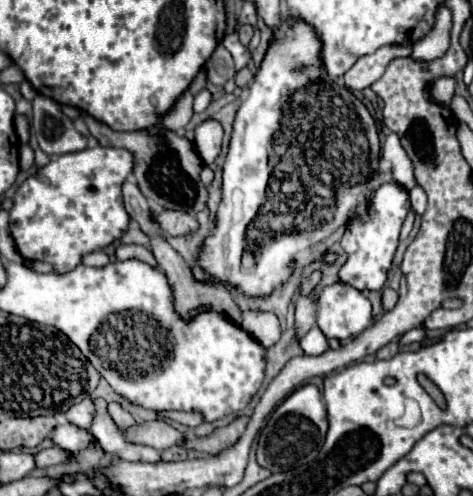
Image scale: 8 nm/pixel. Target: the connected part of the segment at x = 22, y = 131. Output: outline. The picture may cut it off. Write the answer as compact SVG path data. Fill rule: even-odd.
M16 114L14 126L16 126L16 132L18 132L20 142L22 142L22 144L28 144L28 138L30 138L30 124L28 124L28 118L26 118L24 114Z

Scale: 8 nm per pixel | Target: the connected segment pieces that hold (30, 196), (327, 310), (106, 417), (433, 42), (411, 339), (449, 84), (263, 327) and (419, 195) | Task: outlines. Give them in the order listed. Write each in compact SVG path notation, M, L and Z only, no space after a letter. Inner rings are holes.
M96 146L72 154L62 154L56 160L50 160L34 176L28 176L16 188L14 206L10 210L10 234L22 258L50 262L56 274L66 274L82 262L82 256L96 250L104 250L112 242L120 240L130 228L128 212L124 210L122 202L122 182L128 178L130 172L132 172L132 154L128 150L112 146ZM100 166L104 168L102 174L98 172Z
M330 284L318 298L318 328L326 338L346 340L372 324L372 304L348 284Z
M92 398L92 404L94 404L94 418L92 418L90 432L102 444L104 452L114 454L122 460L130 460L130 462L156 462L156 460L160 460L158 450L148 448L148 446L140 446L140 444L128 444L124 440L122 430L116 426L116 422L110 418L110 414L106 410L108 402L104 398Z
M440 6L436 12L436 22L434 22L432 30L414 44L412 56L418 60L434 60L436 56L444 56L444 52L448 50L450 22L452 22L452 16L450 16L448 8Z
M412 328L408 330L402 338L400 338L400 346L408 346L408 344L414 344L414 342L422 342L426 338L426 328Z
M440 78L440 80L434 80L432 88L430 88L430 94L436 102L440 104L448 104L448 100L454 96L456 92L456 80L454 78Z
M244 312L242 328L264 348L274 346L280 340L280 322L272 312Z
M414 186L410 190L410 202L412 202L412 210L422 216L426 212L426 196L424 196L424 190L420 186Z

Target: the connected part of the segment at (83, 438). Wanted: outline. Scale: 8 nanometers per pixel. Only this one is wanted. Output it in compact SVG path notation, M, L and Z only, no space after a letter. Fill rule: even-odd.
M60 424L52 430L52 442L60 448L68 448L68 452L76 454L78 450L88 446L88 430L76 428L74 424Z

